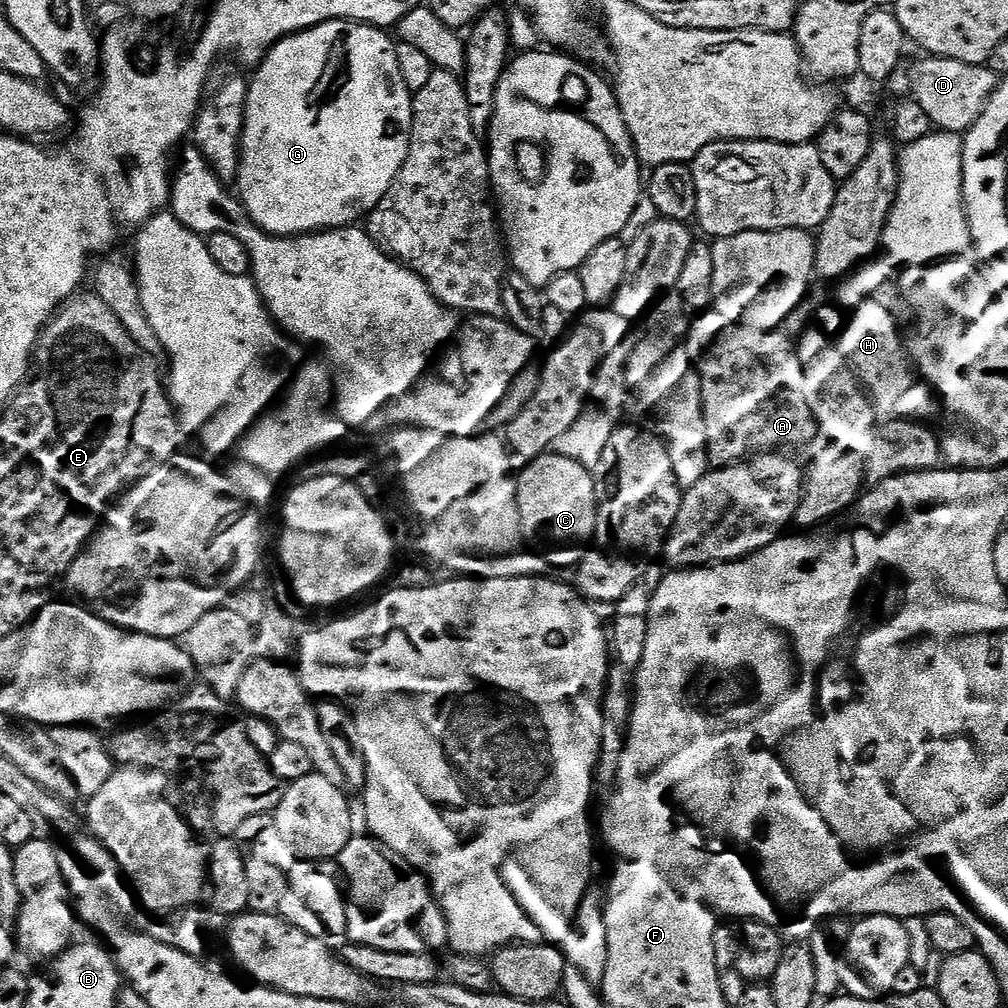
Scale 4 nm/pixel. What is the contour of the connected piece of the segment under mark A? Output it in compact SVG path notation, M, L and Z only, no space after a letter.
M707 310L698 316L698 331L694 336L694 352L698 357L701 370L704 371L703 400L708 415L707 427L707 457L716 468L732 468L736 464L744 464L755 456L772 454L774 452L804 452L815 449L822 439L822 421L820 412L812 403L812 395L808 386L807 365L796 354L796 348L792 345L789 333L784 330L769 328L763 324L750 324L736 318L730 318L715 310Z

